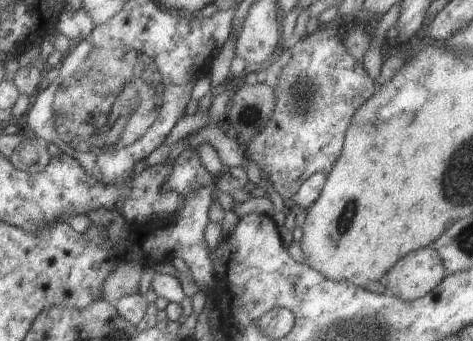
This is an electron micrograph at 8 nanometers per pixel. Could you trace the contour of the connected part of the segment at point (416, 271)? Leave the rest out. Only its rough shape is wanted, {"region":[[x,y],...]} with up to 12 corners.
{"region":[[428,245],[401,257],[382,282],[409,302],[446,275]]}

